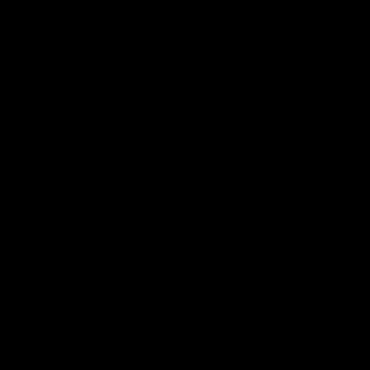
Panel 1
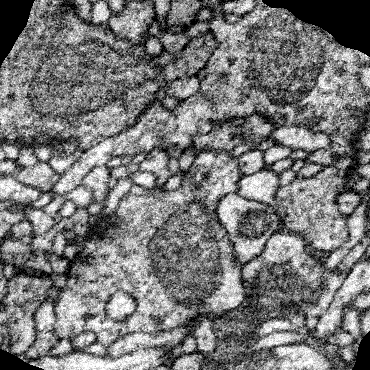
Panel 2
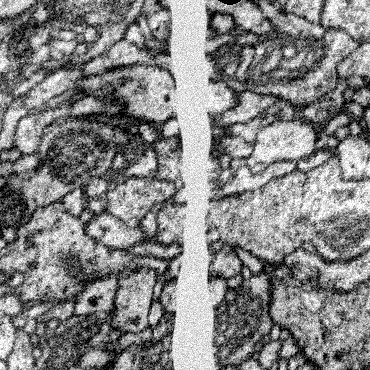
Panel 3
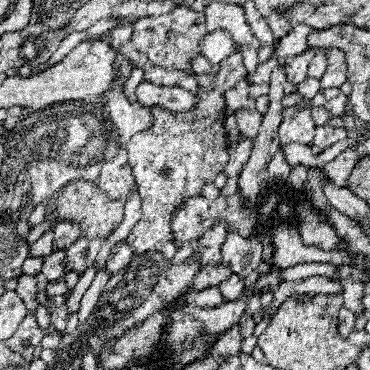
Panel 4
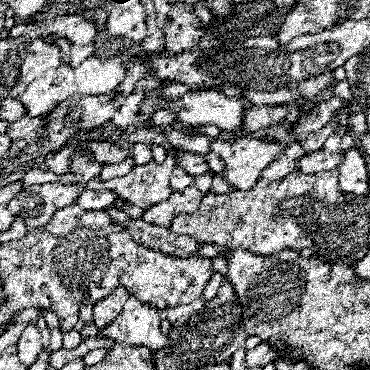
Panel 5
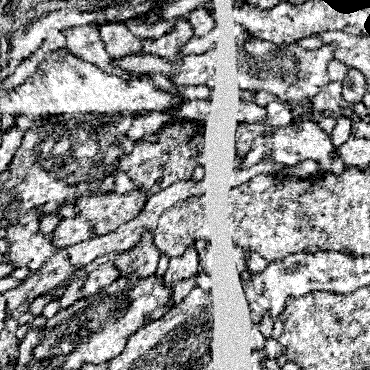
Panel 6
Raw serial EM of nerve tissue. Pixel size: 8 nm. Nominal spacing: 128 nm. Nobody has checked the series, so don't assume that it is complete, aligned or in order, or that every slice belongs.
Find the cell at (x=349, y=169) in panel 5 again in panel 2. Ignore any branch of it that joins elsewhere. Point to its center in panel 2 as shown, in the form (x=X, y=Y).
(x=41, y=175)

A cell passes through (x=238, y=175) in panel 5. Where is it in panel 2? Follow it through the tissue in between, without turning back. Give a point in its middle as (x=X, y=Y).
(x=7, y=187)

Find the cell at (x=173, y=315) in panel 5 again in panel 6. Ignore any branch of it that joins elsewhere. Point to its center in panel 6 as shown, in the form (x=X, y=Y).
(x=185, y=269)

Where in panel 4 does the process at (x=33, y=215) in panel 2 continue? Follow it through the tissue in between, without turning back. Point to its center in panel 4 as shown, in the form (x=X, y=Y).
(x=296, y=68)

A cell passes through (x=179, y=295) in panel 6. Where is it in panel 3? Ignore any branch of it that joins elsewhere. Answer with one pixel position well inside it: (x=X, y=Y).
(x=156, y=312)

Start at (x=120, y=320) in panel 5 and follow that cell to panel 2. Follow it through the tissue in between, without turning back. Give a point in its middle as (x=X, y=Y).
(x=167, y=249)

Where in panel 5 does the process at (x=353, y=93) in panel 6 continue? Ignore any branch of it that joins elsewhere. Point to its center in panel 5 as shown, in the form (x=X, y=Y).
(x=359, y=125)

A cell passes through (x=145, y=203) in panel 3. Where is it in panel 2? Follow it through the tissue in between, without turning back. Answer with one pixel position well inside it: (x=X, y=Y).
(x=275, y=60)

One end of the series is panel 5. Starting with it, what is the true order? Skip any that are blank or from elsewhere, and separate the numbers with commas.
5, 3, 6, 4, 2

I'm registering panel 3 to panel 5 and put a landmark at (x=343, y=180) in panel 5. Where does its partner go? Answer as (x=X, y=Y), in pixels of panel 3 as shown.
(x=353, y=174)

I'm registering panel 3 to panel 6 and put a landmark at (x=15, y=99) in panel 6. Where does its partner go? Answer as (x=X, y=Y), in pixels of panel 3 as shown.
(x=27, y=97)

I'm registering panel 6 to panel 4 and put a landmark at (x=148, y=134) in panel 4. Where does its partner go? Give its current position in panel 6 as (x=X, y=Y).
(x=142, y=139)

